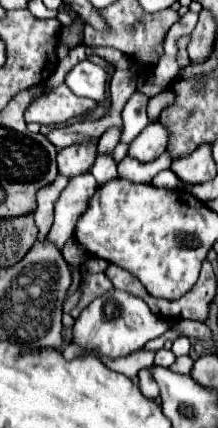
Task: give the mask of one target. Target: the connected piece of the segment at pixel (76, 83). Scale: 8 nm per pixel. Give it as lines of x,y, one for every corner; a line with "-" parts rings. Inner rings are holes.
84,60
80,64
76,64
68,76
66,76
66,86
72,88
72,92
76,96
84,96
96,102
106,102
108,94
106,94
106,72
104,68

